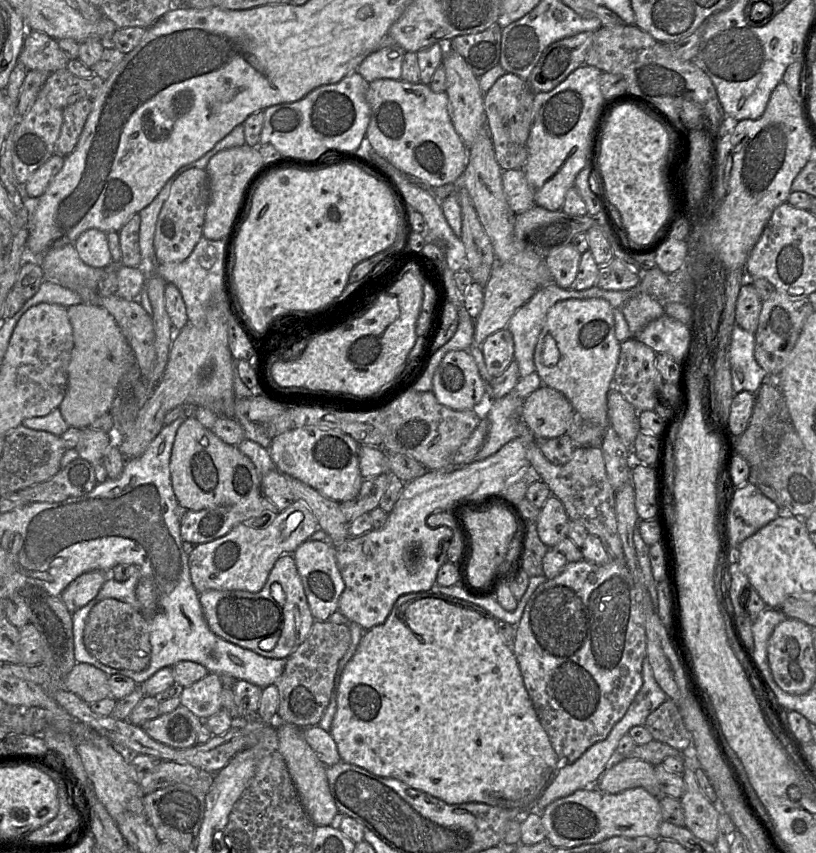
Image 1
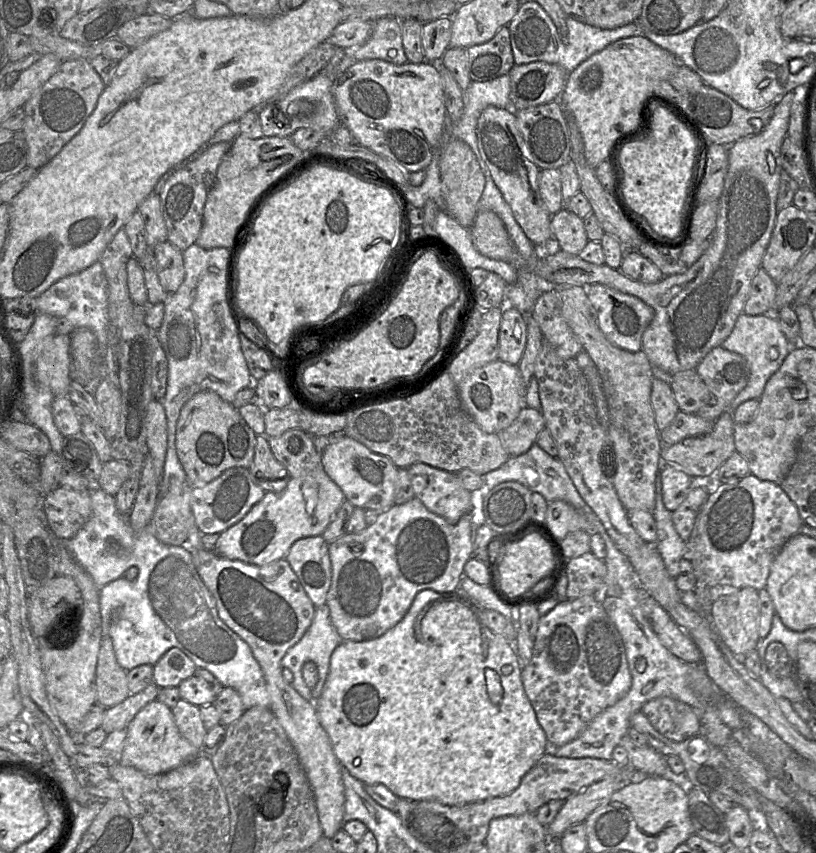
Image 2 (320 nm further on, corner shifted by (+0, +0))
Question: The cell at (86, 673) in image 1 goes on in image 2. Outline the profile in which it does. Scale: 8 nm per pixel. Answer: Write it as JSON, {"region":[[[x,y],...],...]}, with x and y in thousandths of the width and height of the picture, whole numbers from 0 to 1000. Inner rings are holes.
{"region":[[[125,746],[116,788],[120,825],[135,830],[159,815],[156,788],[142,774],[137,749],[134,746]]]}

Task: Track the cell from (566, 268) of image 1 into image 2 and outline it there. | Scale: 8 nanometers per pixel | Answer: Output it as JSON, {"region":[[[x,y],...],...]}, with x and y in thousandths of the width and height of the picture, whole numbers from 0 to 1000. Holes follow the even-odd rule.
{"region":[[[694,244],[675,253],[675,268],[686,292],[702,299],[710,299],[722,283],[714,257]]]}

